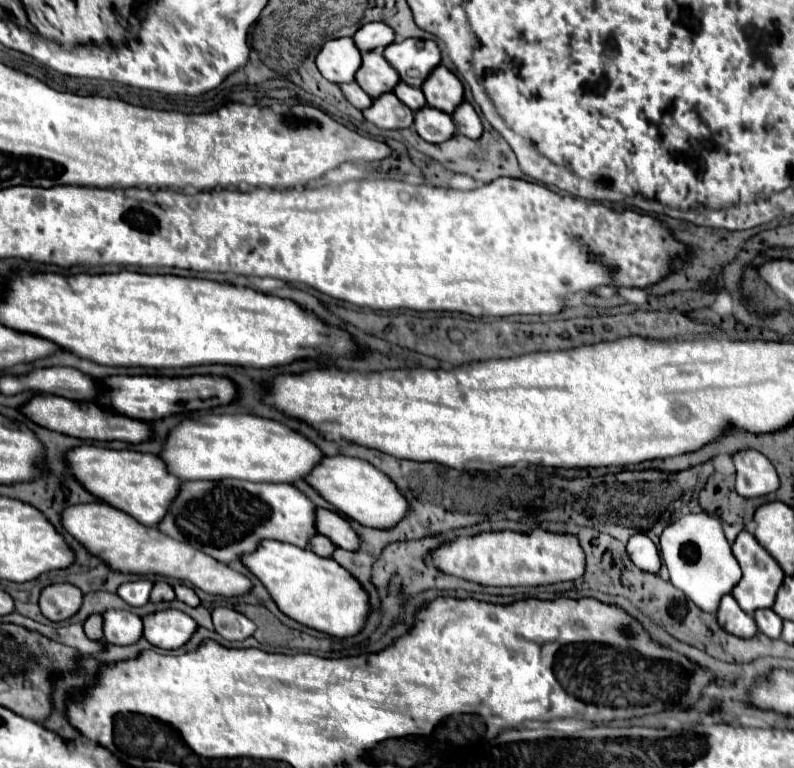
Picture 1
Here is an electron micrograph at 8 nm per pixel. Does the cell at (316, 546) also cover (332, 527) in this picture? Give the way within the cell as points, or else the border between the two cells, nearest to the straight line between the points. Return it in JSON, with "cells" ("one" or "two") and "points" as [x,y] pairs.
{"cells":"two","points":[[317,532],[319,532],[321,535],[324,535],[326,538],[331,539],[331,541],[335,543],[335,545],[338,548]]}

